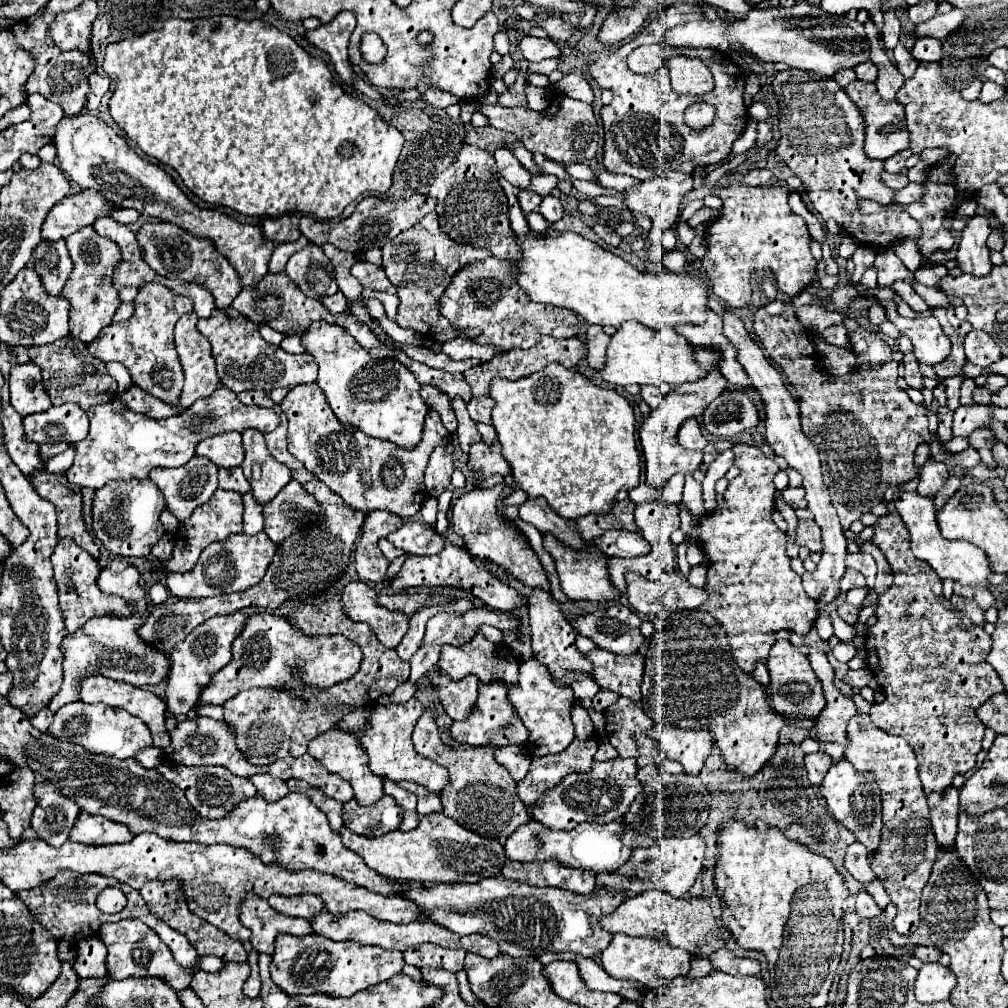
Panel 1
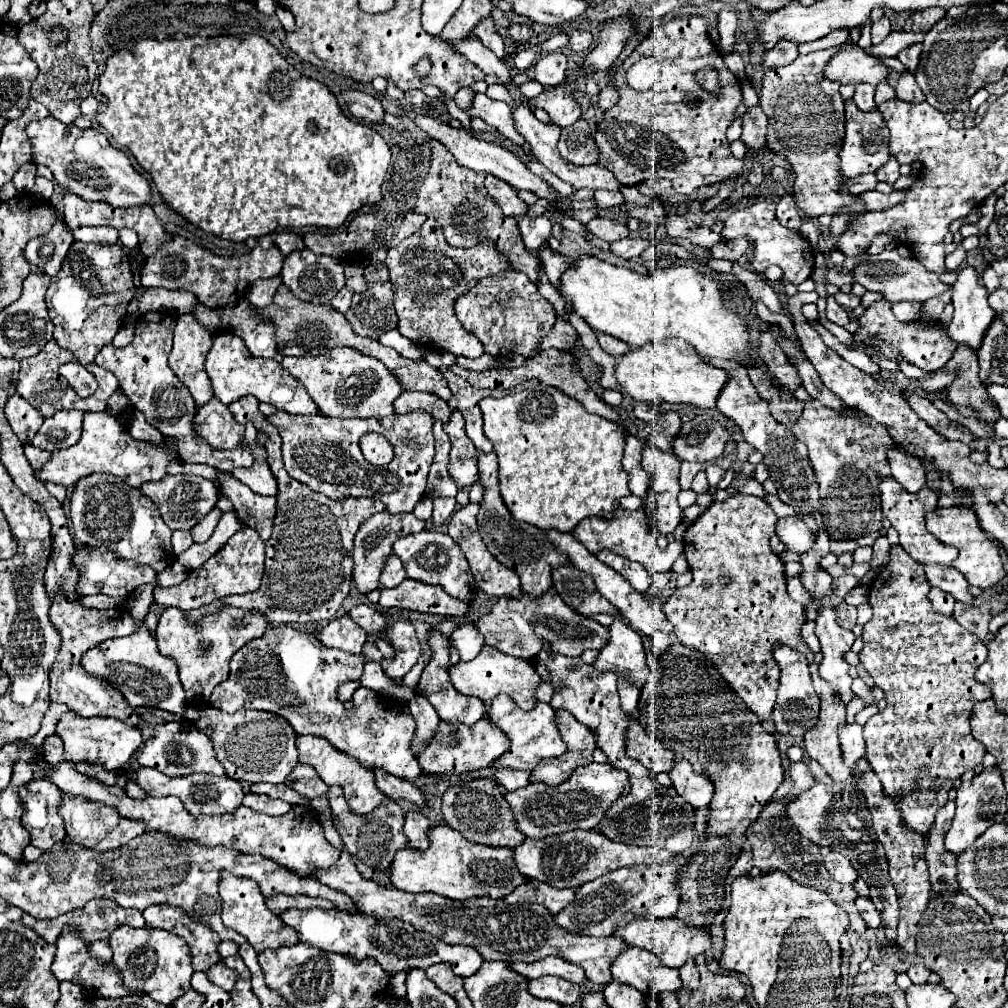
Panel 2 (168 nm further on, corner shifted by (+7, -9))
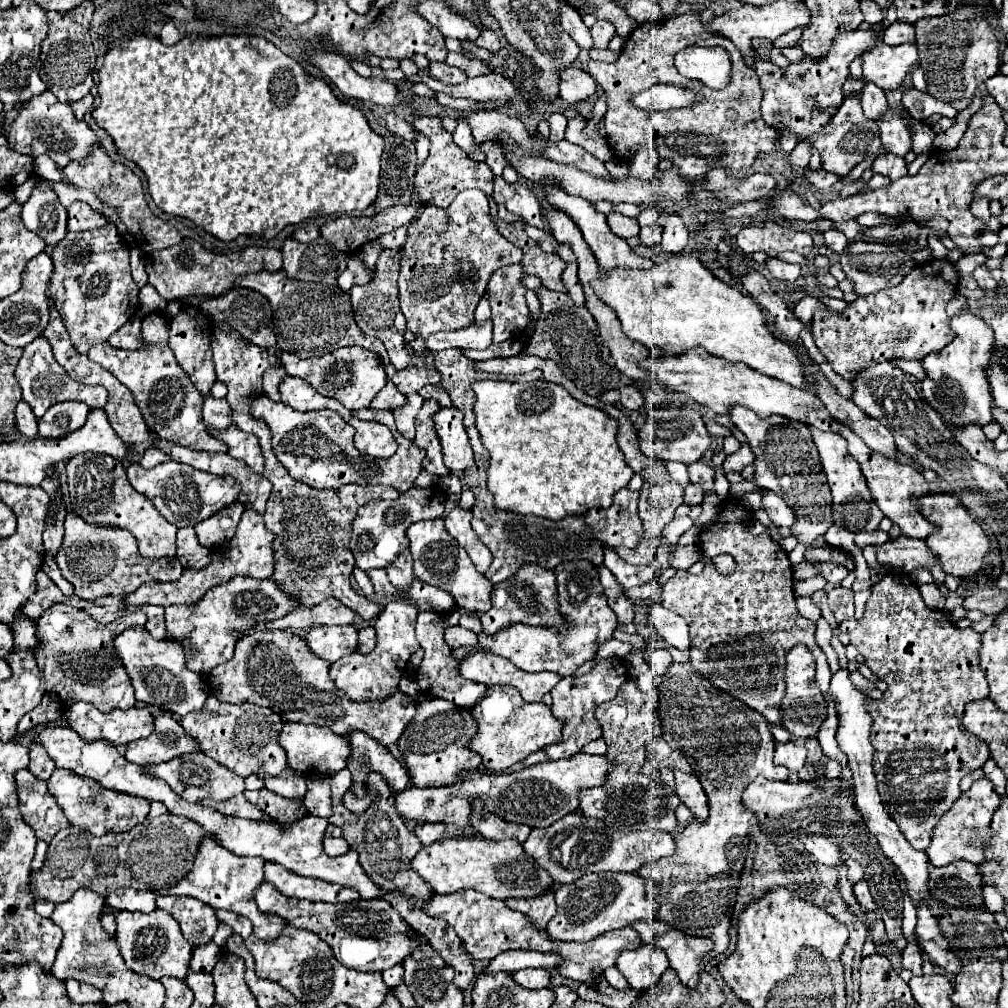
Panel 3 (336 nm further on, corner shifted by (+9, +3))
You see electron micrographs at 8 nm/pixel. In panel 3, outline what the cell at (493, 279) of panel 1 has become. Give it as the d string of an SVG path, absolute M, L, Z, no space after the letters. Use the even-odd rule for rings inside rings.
M507 265L507 267L501 267L493 273L493 277L489 279L489 285L487 285L487 291L485 291L485 297L491 305L491 311L493 311L493 343L503 343L507 339L513 339L513 337L519 337L527 325L529 325L529 309L527 309L527 303L525 303L525 285L523 285L523 265Z

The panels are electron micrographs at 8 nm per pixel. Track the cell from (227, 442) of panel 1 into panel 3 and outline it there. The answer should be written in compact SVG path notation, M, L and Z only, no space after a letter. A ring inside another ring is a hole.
M149 313L141 323L141 341L143 347L135 351L125 351L111 347L109 343L93 347L87 355L91 361L99 363L107 371L111 371L127 389L133 391L135 403L141 409L141 415L151 431L155 431L161 439L167 439L171 443L189 447L193 451L219 451L227 453L229 447L225 447L223 441L215 439L201 419L201 403L203 397L195 389L195 385L189 381L187 373L179 367L175 361L173 351L167 345L169 339L169 317L165 313Z

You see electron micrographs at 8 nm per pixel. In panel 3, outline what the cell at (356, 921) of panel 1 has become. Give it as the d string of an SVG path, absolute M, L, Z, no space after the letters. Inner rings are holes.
M263 883L255 893L255 901L261 911L275 913L293 927L317 933L323 941L329 943L339 963L359 971L385 971L395 967L417 947L421 947L421 943L427 943L425 935L413 931L413 927L409 927L409 923L405 923L405 919L393 911L393 905L383 899L359 899L353 903L313 903L285 897L271 883Z

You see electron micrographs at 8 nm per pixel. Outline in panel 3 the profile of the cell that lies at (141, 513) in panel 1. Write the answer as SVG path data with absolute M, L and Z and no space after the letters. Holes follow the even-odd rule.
M81 453L75 455L67 463L67 487L69 487L69 499L71 509L81 515L91 525L109 525L109 527L121 527L135 535L139 551L143 557L175 557L175 533L177 527L169 523L155 507L145 499L145 495L133 491L133 487L127 481L125 467L117 463L109 455L93 455L93 453Z

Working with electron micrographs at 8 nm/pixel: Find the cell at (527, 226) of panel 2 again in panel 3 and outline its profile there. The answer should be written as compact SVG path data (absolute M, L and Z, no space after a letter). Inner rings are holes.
M525 223L525 233L543 249L543 251L549 251L549 253L553 253L555 251L555 247L557 247L557 241L555 241L555 237L551 237L547 231L543 231L543 229L537 229L537 227L533 227L533 225L527 225Z

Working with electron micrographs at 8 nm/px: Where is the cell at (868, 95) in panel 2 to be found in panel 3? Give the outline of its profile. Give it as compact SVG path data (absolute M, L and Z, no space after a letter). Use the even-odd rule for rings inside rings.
M867 81L865 87L861 89L859 99L861 99L863 113L865 113L869 119L873 119L873 121L881 119L881 115L883 115L885 109L887 109L887 99L885 99L885 93L881 91L881 87L873 87L873 83Z

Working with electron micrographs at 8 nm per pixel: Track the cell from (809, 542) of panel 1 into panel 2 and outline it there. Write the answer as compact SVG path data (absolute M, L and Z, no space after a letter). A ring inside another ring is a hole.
M797 515L779 519L777 525L775 525L775 529L777 529L777 537L785 543L785 547L791 549L791 551L795 551L795 553L805 553L815 543L813 531Z

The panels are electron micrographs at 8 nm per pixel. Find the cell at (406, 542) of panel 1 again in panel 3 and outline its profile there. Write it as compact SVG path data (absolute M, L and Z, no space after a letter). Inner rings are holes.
M443 519L411 523L411 527L407 529L407 537L409 537L409 551L415 561L413 573L417 579L421 579L433 587L449 591L455 597L457 607L461 607L461 609L481 611L481 613L489 611L489 607L491 607L489 593L491 593L493 585L485 575L477 573L467 551L463 547L459 547L459 543L455 539L449 539Z

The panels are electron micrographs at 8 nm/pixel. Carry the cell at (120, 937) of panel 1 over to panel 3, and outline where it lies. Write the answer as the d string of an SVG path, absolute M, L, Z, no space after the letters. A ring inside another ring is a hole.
M155 909L151 913L131 913L131 911L119 911L117 913L117 931L115 939L121 949L121 955L127 963L127 967L139 975L147 975L151 979L161 979L165 975L185 979L189 971L189 959L193 953L193 947L187 943L187 939L181 935L179 923L165 911Z

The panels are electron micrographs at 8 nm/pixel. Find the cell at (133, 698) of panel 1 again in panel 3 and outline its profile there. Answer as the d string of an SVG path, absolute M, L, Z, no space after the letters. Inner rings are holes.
M53 603L53 607L41 615L37 625L41 647L37 649L35 657L45 675L45 691L55 693L63 705L87 701L101 713L109 713L111 709L131 709L135 705L131 681L109 645L111 639L129 625L145 625L145 613L141 609L127 613L109 625L101 625L83 609L75 609L67 603Z

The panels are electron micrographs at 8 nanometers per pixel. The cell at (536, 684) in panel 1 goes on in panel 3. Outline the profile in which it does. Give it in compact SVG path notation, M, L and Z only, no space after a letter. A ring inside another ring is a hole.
M511 685L487 687L487 695L471 709L477 719L477 735L471 739L469 749L483 757L483 765L489 771L505 771L513 763L523 761L529 753L543 749L551 743L561 743L561 721L553 717L545 703L525 703Z

